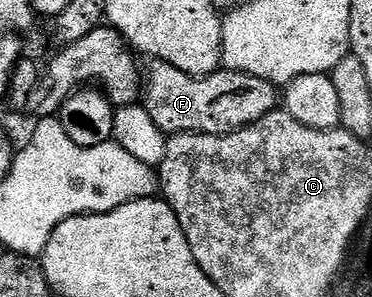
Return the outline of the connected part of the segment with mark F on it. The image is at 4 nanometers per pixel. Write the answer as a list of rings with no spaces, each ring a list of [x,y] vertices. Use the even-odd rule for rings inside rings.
[[[149,60],[146,63],[143,66],[143,109],[154,126],[167,136],[230,134],[278,109],[278,87],[259,76],[222,68],[204,78],[196,78],[166,62]]]

